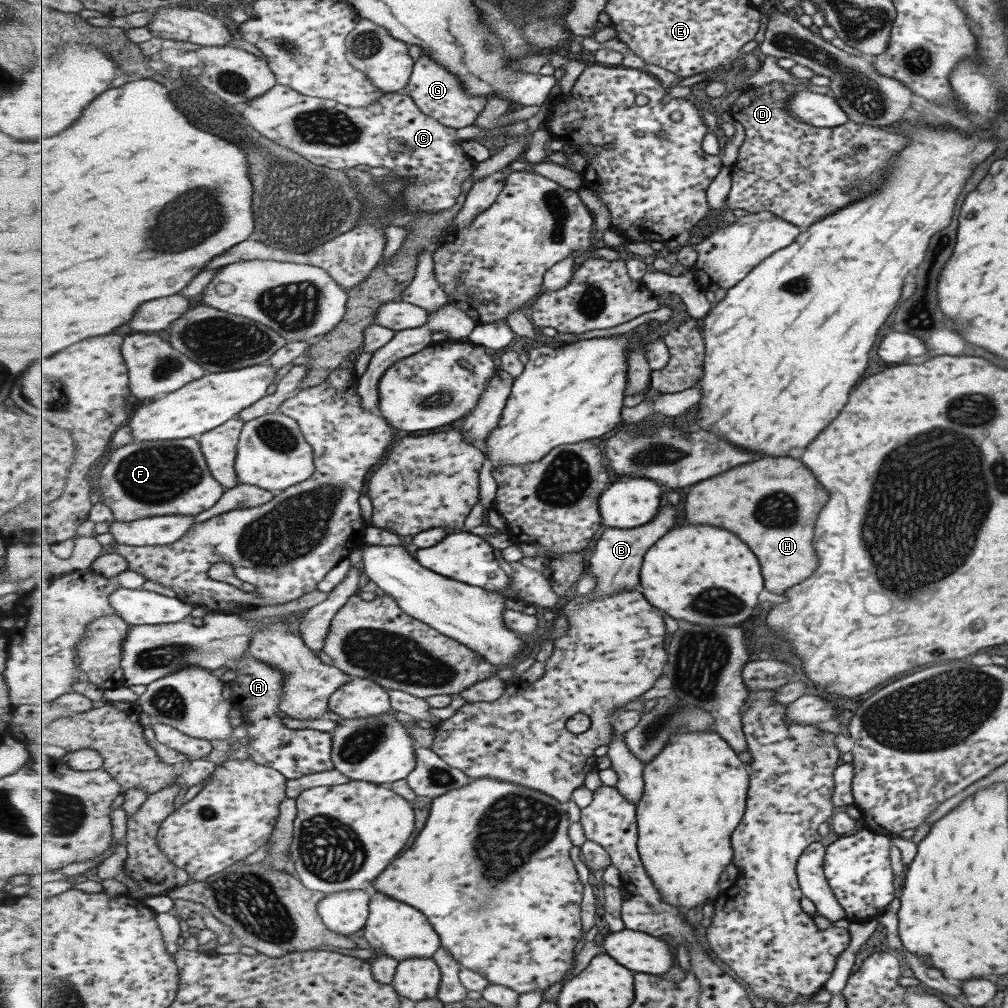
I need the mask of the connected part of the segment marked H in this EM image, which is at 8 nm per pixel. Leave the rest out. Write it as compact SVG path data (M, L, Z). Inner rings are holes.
M763 458L719 474L697 484L687 494L685 516L689 524L709 524L735 532L747 540L763 564L767 590L785 594L817 568L813 544L813 524L819 508L827 500L827 490L818 479L795 458ZM787 492L787 494L779 494ZM709 512L709 514L707 514ZM771 526L773 530L769 530Z

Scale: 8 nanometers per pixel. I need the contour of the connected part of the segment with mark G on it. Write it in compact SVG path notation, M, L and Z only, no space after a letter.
M422 53L421 57L416 61L414 71L409 84L401 91L413 97L418 107L431 118L439 120L441 124L445 124L452 129L465 128L471 126L477 121L477 117L481 115L481 111L487 106L488 96L473 96L467 94L461 80L451 74L447 68L437 64L429 54Z

